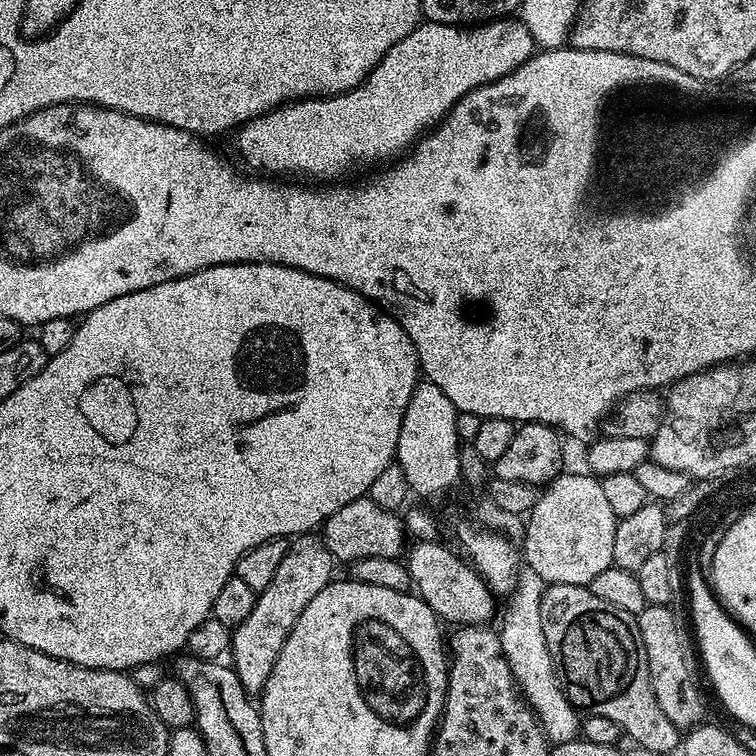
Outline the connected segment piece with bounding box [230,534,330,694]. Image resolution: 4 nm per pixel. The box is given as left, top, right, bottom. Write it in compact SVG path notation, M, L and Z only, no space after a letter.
M305 534L289 547L286 558L282 558L281 564L278 565L278 574L274 574L274 582L270 582L270 586L266 586L264 591L257 595L250 618L246 618L244 624L237 624L231 633L230 664L235 668L242 686L250 694L263 693L278 662L278 654L282 654L282 646L290 630L294 630L302 610L310 606L310 598L314 598L318 590L330 583L330 557L325 551L323 539L316 537L315 540L314 537L315 535Z

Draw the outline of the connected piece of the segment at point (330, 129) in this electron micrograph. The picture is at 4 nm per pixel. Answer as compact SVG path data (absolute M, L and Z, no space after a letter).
M497 18L487 22L476 22L471 26L461 26L459 24L433 24L431 22L421 22L417 24L410 34L406 34L406 38L402 38L402 42L398 42L394 46L390 46L390 50L372 67L371 74L365 78L357 87L352 88L348 92L340 92L337 96L318 96L315 98L301 98L291 101L287 104L281 104L278 108L273 108L271 112L264 113L263 116L256 116L247 124L243 125L235 133L236 144L240 147L240 152L244 155L244 160L250 167L256 168L260 164L261 173L276 174L272 172L281 172L281 177L292 178L288 176L309 176L312 180L320 180L316 182L336 182L339 176L347 174L351 168L356 168L359 164L376 164L379 160L391 161L393 158L399 157L401 154L407 153L427 133L436 127L448 111L456 105L461 98L470 90L474 90L478 86L488 84L491 80L497 80L503 76L508 76L518 66L522 66L522 62L526 62L534 55L534 45L530 30L524 24L523 19L517 18Z

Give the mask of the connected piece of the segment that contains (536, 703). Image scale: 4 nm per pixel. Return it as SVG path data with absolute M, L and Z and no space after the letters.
M525 567L519 573L516 590L511 597L512 605L504 616L504 628L499 629L502 650L510 662L510 668L525 700L539 716L545 733L552 742L575 740L582 728L582 720L577 709L572 707L568 694L556 675L556 667L552 661L550 650L546 646L546 634L542 634L542 606L540 597L544 595L544 580L534 570Z

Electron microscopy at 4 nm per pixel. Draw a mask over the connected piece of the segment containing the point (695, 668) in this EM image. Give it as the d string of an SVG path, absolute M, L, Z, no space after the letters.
M649 604L642 610L642 614L636 617L638 630L642 634L642 642L646 650L646 662L650 670L650 678L654 686L654 698L658 698L658 706L662 706L662 714L674 722L674 726L681 730L691 730L705 723L704 716L704 692L700 689L702 684L702 664L698 659L698 648L694 643L691 631L672 613L673 609L667 604Z

